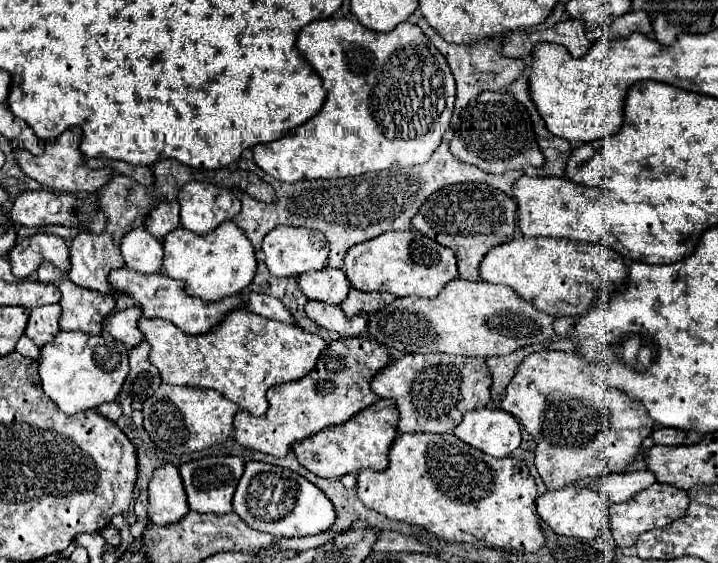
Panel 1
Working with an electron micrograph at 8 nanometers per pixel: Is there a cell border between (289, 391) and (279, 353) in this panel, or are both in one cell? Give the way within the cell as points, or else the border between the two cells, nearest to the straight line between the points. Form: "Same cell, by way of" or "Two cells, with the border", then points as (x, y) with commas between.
Two cells, with the border (258, 416), (264, 416), (268, 411), (267, 391), (276, 384), (301, 380), (304, 376), (307, 376), (316, 367), (320, 354)

